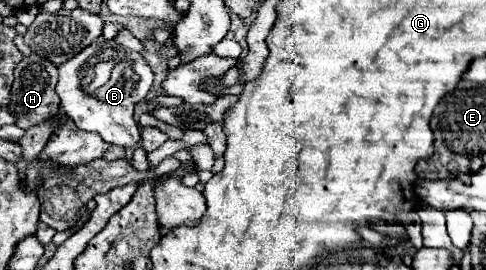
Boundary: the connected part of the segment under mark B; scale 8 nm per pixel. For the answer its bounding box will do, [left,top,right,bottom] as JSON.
[57,40,153,148]

